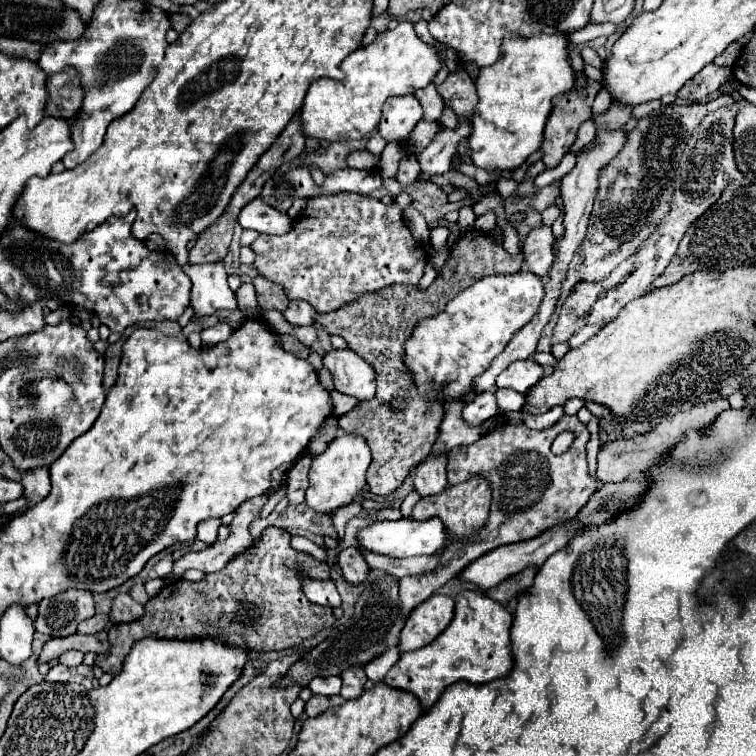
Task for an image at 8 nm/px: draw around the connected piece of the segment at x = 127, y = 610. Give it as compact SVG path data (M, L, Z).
M119 593L113 599L111 611L109 611L111 623L129 623L139 619L141 615L143 615L143 607L137 601L133 601L127 593Z

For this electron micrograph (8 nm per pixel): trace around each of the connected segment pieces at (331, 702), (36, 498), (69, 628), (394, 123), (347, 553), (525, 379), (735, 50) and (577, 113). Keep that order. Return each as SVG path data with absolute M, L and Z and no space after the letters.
M313 695L307 703L305 703L305 711L309 717L315 717L319 713L323 713L325 709L329 707L335 707L339 703L343 703L345 699L341 695L331 695L331 697L325 697L325 695Z
M39 467L35 471L29 471L23 475L21 479L23 485L23 497L27 499L27 507L37 505L39 501L43 501L49 491L51 491L51 481L49 481L49 469L47 467Z
M67 589L51 599L39 603L39 615L35 619L35 629L51 637L73 635L77 625L95 615L95 603L89 591Z
M413 95L391 97L383 107L379 133L385 141L405 139L421 121L421 117L423 117L423 109Z
M347 547L347 549L341 549L339 553L339 567L343 571L343 577L349 581L349 583L361 583L367 573L369 573L369 565L365 563L365 559L361 557L359 549L357 547Z
M531 359L515 361L497 377L497 387L499 389L507 387L519 393L527 393L541 377L543 377L543 367L537 365L535 361Z
M731 43L719 57L715 57L715 65L733 65L735 61L737 61L737 57L739 57L739 53L741 53L741 45L739 43Z
M587 78L587 95L581 97L577 89L561 95L553 103L553 111L545 125L545 139L541 143L543 157L547 169L559 165L565 151L575 143L579 125L592 116L592 103L601 89L601 84Z

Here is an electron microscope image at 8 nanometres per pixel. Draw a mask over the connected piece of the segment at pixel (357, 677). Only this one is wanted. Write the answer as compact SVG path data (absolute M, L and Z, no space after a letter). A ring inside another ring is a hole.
M351 667L347 671L341 673L343 679L343 687L341 687L341 695L345 699L355 699L361 695L363 685L367 683L367 675L363 671L363 667Z

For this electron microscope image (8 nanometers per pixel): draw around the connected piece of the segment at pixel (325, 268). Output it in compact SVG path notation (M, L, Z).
M337 193L337 195L321 195L311 197L301 217L297 217L293 229L281 237L277 235L259 235L259 239L251 245L255 251L255 267L269 281L285 287L289 299L305 299L319 313L335 311L351 301L355 301L361 293L377 291L381 287L393 283L417 285L423 277L423 267L427 261L427 251L421 243L411 237L411 231L403 223L403 215L399 205L393 201L391 205L383 205L379 199L371 199L359 193Z

